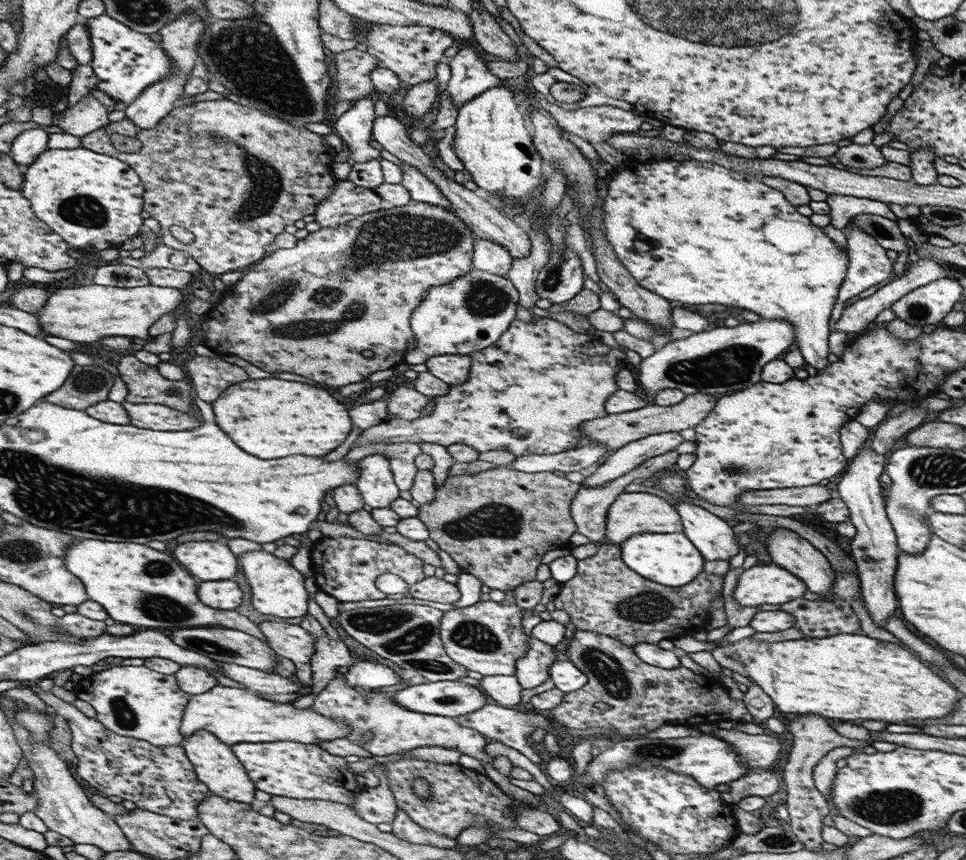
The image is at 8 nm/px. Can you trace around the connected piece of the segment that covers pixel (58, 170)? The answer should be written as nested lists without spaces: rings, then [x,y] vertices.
[[[89,148],[46,149],[23,169],[21,194],[30,201],[34,214],[55,229],[72,248],[96,252],[112,248],[114,244],[136,236],[145,218],[142,218],[142,194],[144,183],[136,171],[119,157],[108,156]]]

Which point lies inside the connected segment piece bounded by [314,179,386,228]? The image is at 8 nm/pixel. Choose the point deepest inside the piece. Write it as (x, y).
(347, 201)

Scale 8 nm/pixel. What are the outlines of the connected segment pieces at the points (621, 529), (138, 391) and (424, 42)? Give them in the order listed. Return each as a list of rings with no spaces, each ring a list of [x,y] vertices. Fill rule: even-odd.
[[[622,492],[610,505],[607,514],[606,537],[614,545],[622,545],[632,535],[640,533],[682,533],[683,521],[679,511],[664,498],[645,492]]]
[[[135,356],[122,357],[117,368],[128,389],[125,402],[162,404],[184,413],[197,413],[194,390],[187,379],[167,380],[160,375],[157,366],[148,366]]]
[[[364,22],[361,33],[368,44],[367,51],[375,56],[382,66],[392,70],[401,82],[409,86],[428,82],[436,78],[436,64],[444,58],[448,46],[454,46],[448,31],[430,25],[391,25]]]

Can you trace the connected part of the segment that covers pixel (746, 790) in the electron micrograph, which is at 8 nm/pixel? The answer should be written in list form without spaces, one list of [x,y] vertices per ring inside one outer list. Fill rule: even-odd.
[[[753,770],[744,776],[741,776],[734,782],[729,782],[730,791],[720,792],[721,797],[727,803],[737,804],[739,800],[749,796],[770,796],[778,791],[782,786],[783,770],[779,772],[780,775],[770,770]]]

